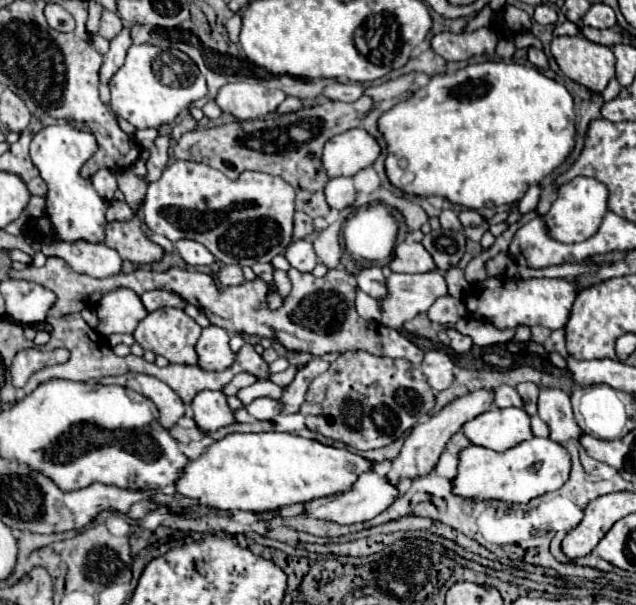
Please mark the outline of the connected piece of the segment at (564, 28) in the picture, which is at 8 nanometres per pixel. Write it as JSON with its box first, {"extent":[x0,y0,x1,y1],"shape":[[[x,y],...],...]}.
{"extent":[555,22,581,36],"shape":[[[563,22],[559,26],[555,26],[555,36],[577,36],[581,34],[581,28],[575,22]]]}

